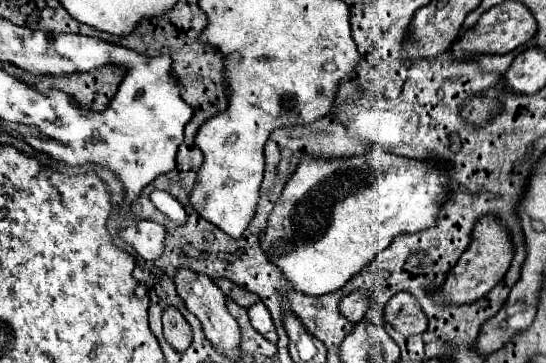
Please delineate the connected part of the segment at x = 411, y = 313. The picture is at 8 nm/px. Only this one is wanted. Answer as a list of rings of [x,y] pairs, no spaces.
[[[396,293],[388,301],[388,305],[384,307],[384,319],[404,337],[420,335],[428,327],[424,313],[420,313],[420,305],[414,301],[410,293]]]

